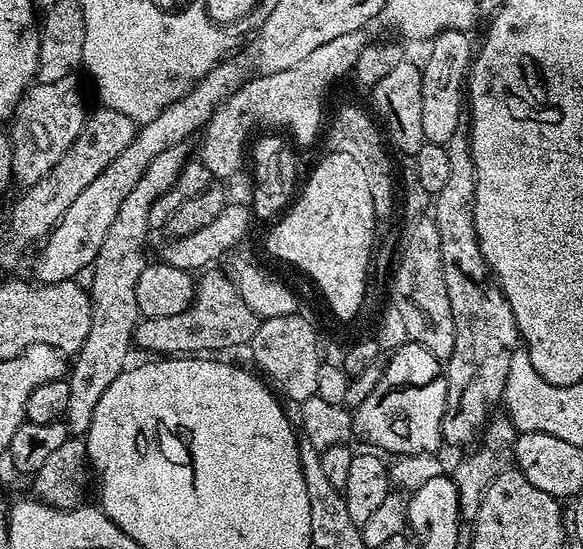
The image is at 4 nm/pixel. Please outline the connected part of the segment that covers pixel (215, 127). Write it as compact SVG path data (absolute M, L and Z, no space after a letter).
M365 31L343 34L340 38L319 46L294 69L270 75L256 75L241 86L236 94L232 94L215 110L200 136L200 162L208 166L211 177L218 179L219 176L226 180L229 176L236 175L241 170L242 163L247 163L248 141L259 130L277 130L282 134L290 131L289 139L295 145L312 143L322 128L322 99L345 72L346 75L353 73L357 56L368 44L366 35Z

